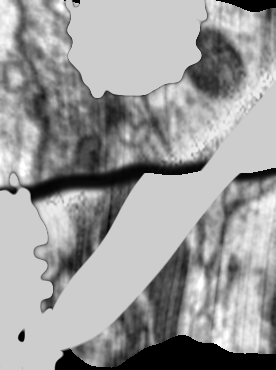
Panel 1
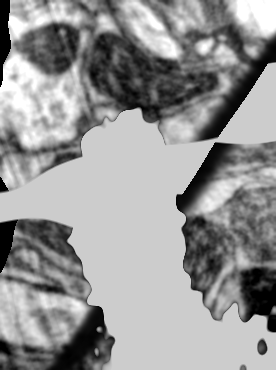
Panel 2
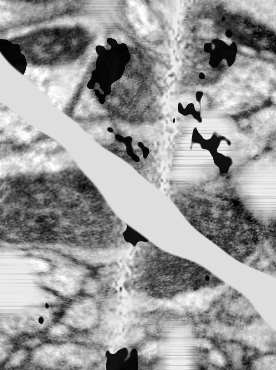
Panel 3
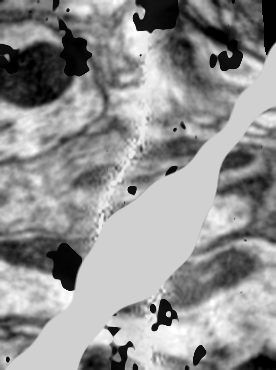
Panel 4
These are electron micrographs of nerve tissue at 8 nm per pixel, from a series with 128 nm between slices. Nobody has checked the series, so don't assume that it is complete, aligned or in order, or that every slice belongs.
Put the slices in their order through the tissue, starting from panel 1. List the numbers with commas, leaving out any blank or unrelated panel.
1, 4, 2, 3

